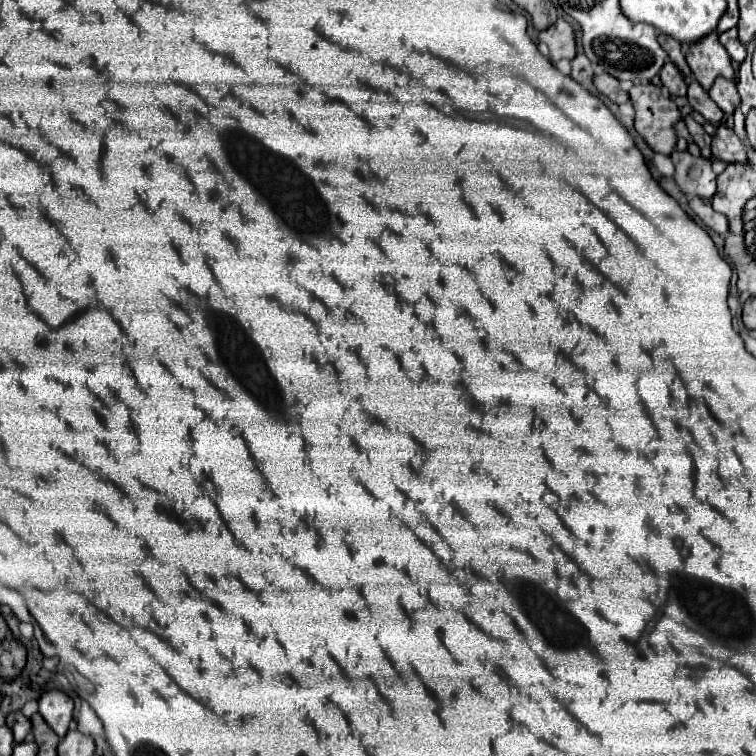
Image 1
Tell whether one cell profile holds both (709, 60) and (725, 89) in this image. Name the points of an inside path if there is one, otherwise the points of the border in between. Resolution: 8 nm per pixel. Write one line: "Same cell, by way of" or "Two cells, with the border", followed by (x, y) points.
Two cells, with the border (708, 92), (709, 89), (711, 89), (711, 87), (713, 86), (713, 83), (715, 82), (715, 79), (718, 76), (735, 80)

